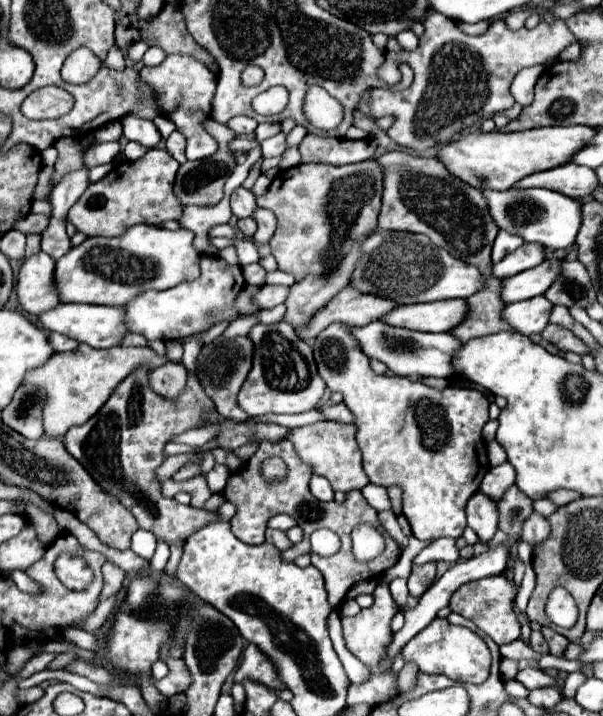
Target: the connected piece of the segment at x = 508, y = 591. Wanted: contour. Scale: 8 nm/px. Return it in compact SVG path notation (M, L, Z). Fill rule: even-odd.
M504 572L496 574L496 576L486 576L482 580L460 586L450 598L450 608L452 608L452 612L458 612L458 614L470 618L498 646L510 644L520 638L520 622L514 612L514 598L516 598L518 590L520 590L520 586L514 580L508 580Z

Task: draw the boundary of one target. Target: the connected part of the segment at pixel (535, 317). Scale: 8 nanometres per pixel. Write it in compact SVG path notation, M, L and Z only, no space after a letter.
M536 296L530 300L514 302L504 308L504 320L514 326L516 332L522 332L526 336L540 334L548 326L548 318L552 312L552 302Z

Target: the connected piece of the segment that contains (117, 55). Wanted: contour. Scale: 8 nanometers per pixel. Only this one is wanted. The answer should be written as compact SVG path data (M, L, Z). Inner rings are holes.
M112 46L112 50L110 50L108 58L106 58L102 64L104 64L104 66L108 66L108 68L112 68L112 70L124 70L124 68L126 68L124 52L118 52L118 50Z

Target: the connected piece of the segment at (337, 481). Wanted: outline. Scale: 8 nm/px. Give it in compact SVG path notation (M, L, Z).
M316 422L310 426L294 428L288 440L294 444L300 458L314 468L316 474L330 480L332 490L350 492L354 488L364 488L368 484L366 472L362 468L362 454L356 442L356 426L342 422Z

